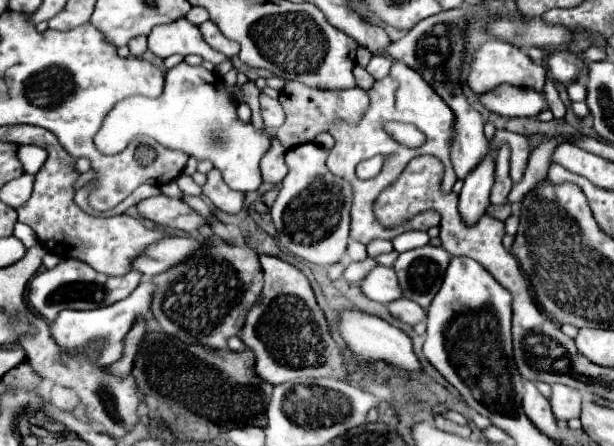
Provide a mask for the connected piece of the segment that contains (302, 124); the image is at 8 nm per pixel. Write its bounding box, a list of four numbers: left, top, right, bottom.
[276,82,368,148]

